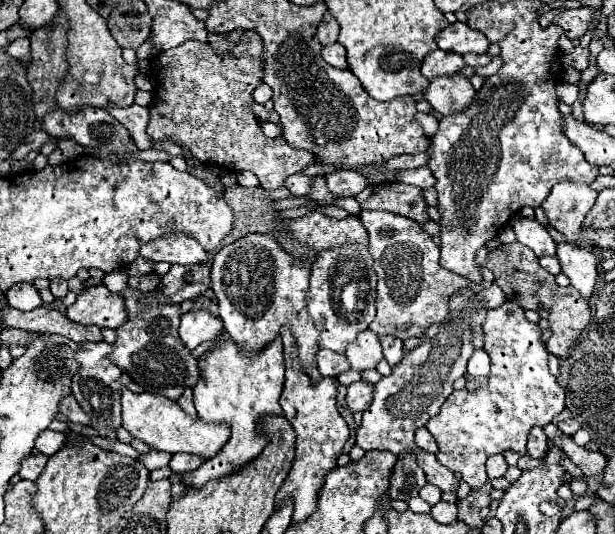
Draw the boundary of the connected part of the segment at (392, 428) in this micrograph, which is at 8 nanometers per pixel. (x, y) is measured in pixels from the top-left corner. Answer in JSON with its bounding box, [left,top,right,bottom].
[355,283,505,491]

